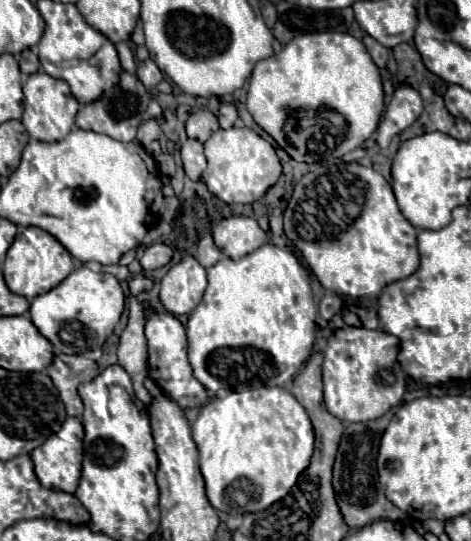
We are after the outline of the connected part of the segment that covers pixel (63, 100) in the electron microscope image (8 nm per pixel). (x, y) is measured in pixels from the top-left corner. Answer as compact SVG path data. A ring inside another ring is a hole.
M37 71L27 77L27 81L23 85L23 95L25 95L25 99L23 99L25 113L23 113L21 121L27 129L27 133L31 135L31 139L61 141L71 133L71 129L75 125L75 115L79 111L79 103L73 97L67 81L55 79L55 77L47 75L45 71Z

